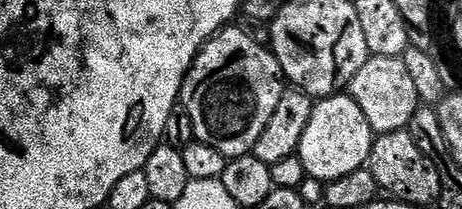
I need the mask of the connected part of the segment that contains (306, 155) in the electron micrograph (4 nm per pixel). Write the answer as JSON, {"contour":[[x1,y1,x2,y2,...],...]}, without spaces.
{"contour":[[323,97,315,104,312,119,308,119,308,128,304,131,304,139,300,139,296,157,302,160,302,169,308,176,329,183,344,175,352,175,352,171,369,162,375,136,368,119,364,119,364,111,360,111,353,97]]}

